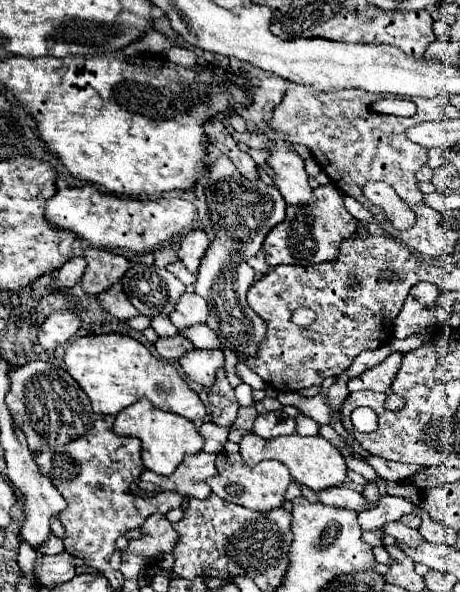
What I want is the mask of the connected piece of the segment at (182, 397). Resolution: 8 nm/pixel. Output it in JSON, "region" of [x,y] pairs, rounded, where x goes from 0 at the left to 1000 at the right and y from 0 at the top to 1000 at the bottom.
{"region":[[[237,563],[163,569],[141,593],[141,617],[154,637],[198,674],[207,698],[254,701],[263,691],[289,684],[307,671],[320,671],[337,688],[385,698],[411,711],[441,708],[450,701],[450,688],[380,627],[380,620],[354,613],[354,606],[341,606],[311,579],[276,566]]]}

